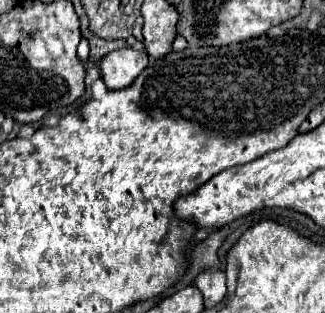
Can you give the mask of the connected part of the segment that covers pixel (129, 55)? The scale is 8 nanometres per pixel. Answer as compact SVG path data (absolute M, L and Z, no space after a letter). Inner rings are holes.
M121 48L113 50L103 56L101 80L109 90L121 90L133 84L133 80L145 70L147 66L147 52L135 48Z

